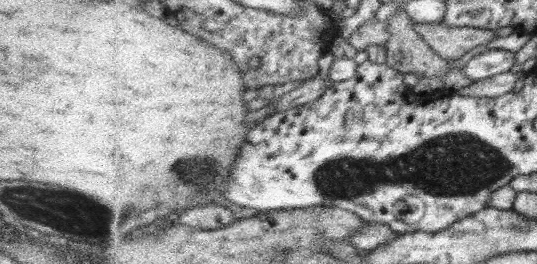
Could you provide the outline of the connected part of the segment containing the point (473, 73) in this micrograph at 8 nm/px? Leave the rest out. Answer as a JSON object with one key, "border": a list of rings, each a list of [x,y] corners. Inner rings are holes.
{"border":[[[491,49],[472,57],[463,68],[463,74],[472,81],[484,80],[495,74],[508,72],[517,63],[517,52]]]}

